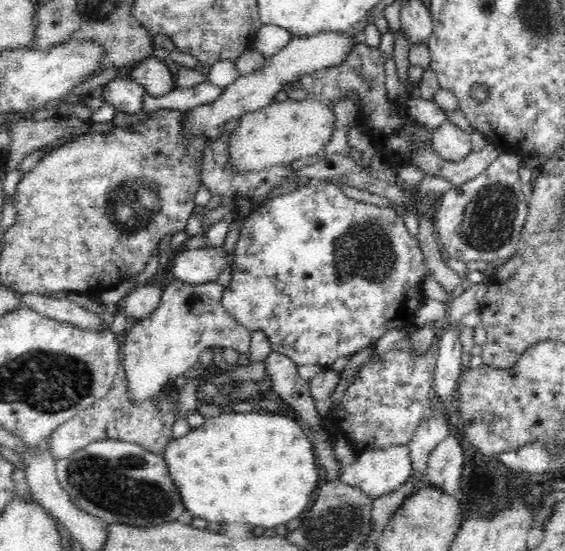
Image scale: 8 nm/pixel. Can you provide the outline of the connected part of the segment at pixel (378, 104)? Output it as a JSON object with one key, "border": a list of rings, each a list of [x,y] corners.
{"border":[[[364,40],[356,42],[355,46],[351,49],[349,56],[340,65],[327,67],[312,73],[312,75],[300,76],[299,85],[309,93],[310,96],[315,96],[323,101],[333,102],[334,105],[342,100],[345,95],[346,98],[352,98],[356,95],[358,100],[358,108],[360,108],[360,123],[368,136],[376,142],[377,152],[382,155],[382,159],[392,166],[403,165],[405,162],[411,162],[421,168],[423,175],[438,175],[444,177],[452,185],[460,186],[470,179],[482,175],[486,168],[499,157],[499,151],[494,148],[494,145],[488,144],[478,153],[471,152],[462,161],[451,162],[440,155],[436,154],[435,150],[431,147],[431,133],[426,127],[420,126],[416,121],[411,121],[402,115],[401,107],[398,102],[390,100],[387,88],[385,87],[385,63],[383,53],[377,47],[370,47]]]}

